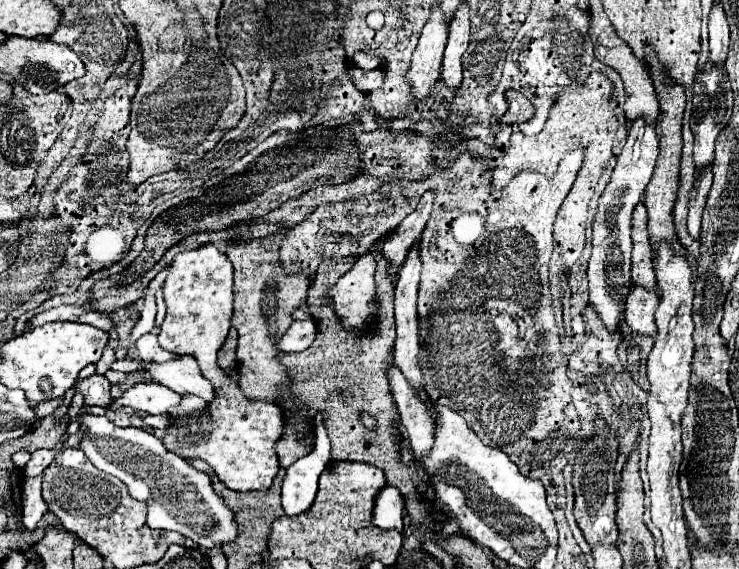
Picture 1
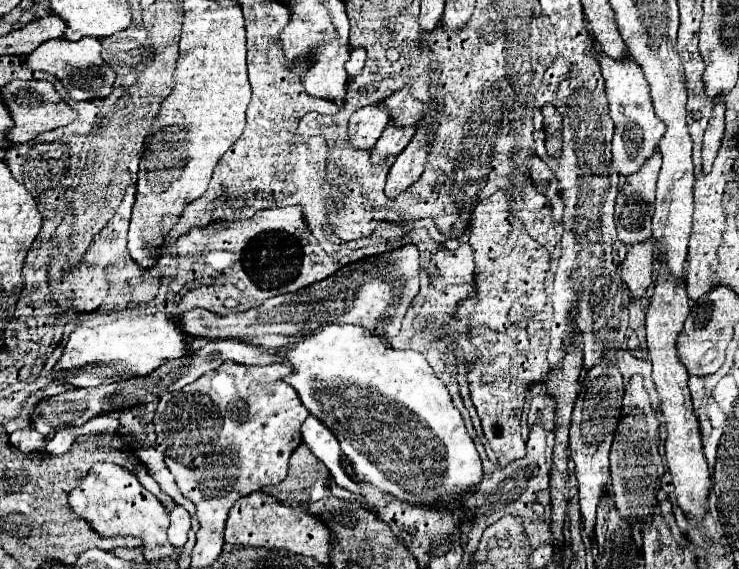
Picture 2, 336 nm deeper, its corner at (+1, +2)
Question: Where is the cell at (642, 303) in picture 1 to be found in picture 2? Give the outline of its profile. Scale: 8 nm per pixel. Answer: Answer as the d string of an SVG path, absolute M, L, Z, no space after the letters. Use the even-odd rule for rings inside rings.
M642 241L638 245L632 245L622 263L622 279L634 297L646 295L648 287L652 285L652 271L654 271L652 241Z

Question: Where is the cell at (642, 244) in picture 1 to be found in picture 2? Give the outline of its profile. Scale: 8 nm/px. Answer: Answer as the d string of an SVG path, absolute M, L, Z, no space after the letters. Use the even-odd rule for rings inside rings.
M654 151L652 157L634 175L630 175L624 181L624 187L618 191L618 197L616 197L616 229L618 229L618 237L628 245L650 239L650 235L652 235L652 209L654 209L656 179L660 173L660 165L662 165L662 157L658 151Z

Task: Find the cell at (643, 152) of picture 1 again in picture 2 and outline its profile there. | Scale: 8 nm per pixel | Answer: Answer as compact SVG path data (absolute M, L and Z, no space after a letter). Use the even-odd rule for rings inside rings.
M592 43L592 55L598 59L602 77L606 81L606 97L610 105L610 117L616 123L616 133L612 141L612 171L616 171L622 177L632 175L640 165L650 157L650 153L656 151L658 141L664 135L666 125L656 117L652 101L648 97L648 83L644 81L640 65L630 59L612 59L602 53L600 45Z

